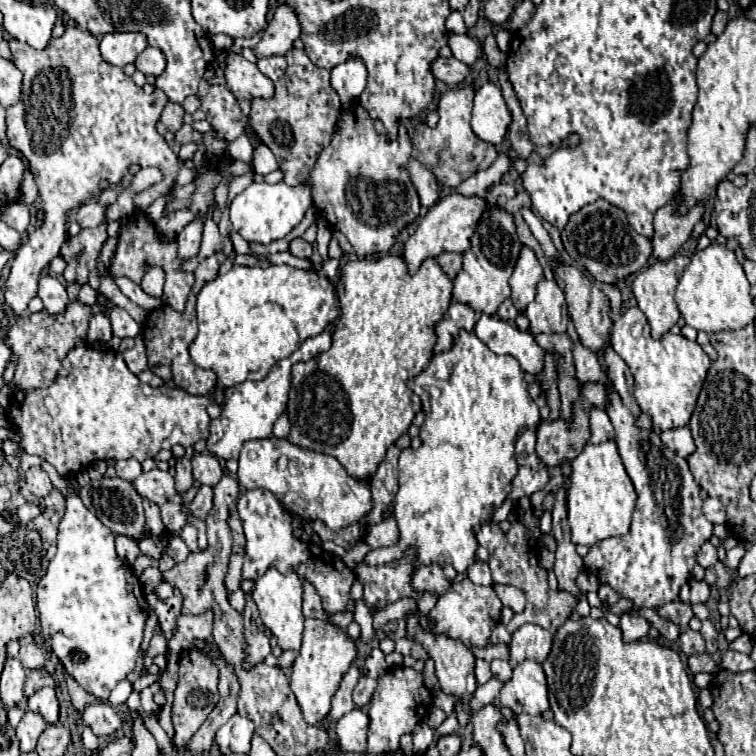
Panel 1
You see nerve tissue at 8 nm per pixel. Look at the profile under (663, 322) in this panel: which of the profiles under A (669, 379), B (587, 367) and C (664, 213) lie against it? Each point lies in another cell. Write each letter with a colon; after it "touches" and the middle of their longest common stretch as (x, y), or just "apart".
A: touches (649, 325)
B: apart
C: touches (667, 259)

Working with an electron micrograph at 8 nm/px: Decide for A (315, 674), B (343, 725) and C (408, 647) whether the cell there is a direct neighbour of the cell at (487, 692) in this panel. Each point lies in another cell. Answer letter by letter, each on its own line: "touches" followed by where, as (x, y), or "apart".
A: apart
B: apart
C: apart

